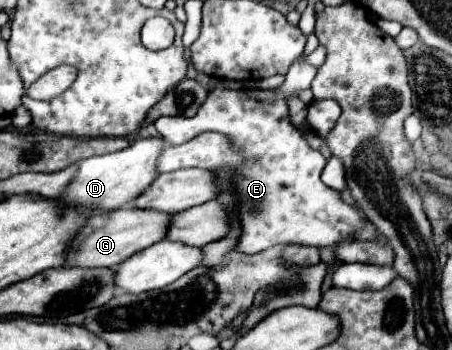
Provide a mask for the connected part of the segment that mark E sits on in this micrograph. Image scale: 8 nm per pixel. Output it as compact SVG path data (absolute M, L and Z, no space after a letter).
M300 58L290 66L284 84L276 90L248 92L216 88L210 90L196 116L162 116L154 122L158 134L168 144L184 144L196 134L210 130L228 136L232 146L236 146L236 150L248 158L248 162L234 166L236 214L242 226L234 248L236 252L258 254L276 244L334 246L348 236L372 238L372 234L376 234L372 222L366 222L354 206L342 200L338 190L320 180L326 158L312 150L302 132L290 122L288 98L308 90L314 74L316 68L304 64Z

